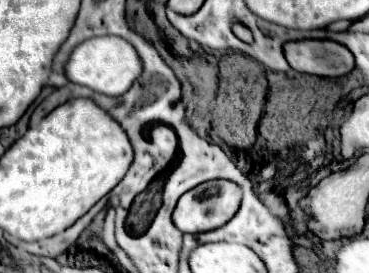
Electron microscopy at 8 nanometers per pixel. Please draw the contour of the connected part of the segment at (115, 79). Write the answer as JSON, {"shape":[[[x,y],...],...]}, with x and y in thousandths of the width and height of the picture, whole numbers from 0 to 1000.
{"shape":[[[268,132],[230,147],[220,168],[209,168],[182,227],[182,278],[203,308],[225,308],[252,322],[257,337],[279,337],[295,352],[328,352],[339,344],[360,300],[388,271],[388,234],[377,227],[371,183],[322,132]]]}

